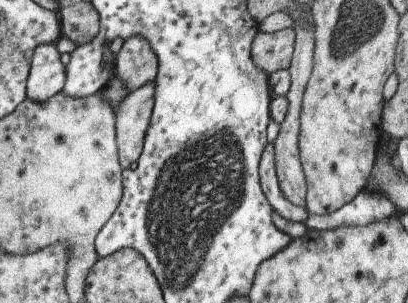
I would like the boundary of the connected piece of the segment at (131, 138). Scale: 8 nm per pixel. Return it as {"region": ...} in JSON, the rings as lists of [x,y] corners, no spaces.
{"region":[[[154,82],[127,94],[114,111],[116,113],[116,146],[123,171],[137,161],[154,106]]]}

